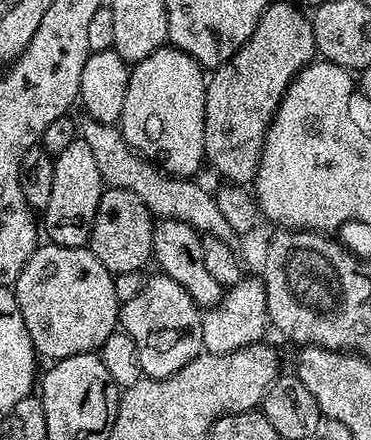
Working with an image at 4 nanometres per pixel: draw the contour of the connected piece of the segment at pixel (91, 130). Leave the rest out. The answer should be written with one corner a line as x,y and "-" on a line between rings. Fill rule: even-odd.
86,117
79,126
79,137
91,147
95,156
95,164
99,164
102,183
106,187
127,188
127,192
135,192
143,204
158,219
174,218
185,222
202,235
218,238
233,244
239,235
231,228
223,212
219,212
219,204
212,193
208,194
193,178
175,178
166,176
154,163
144,158
125,142
125,137
116,125
108,126

